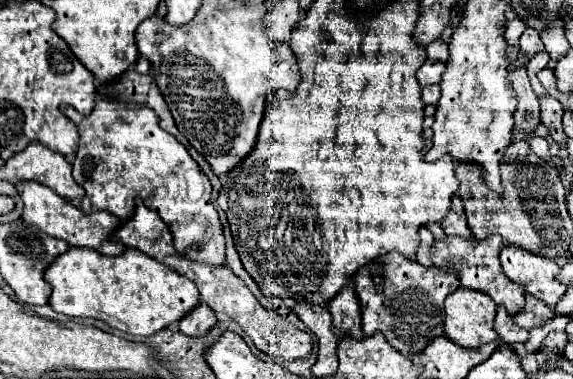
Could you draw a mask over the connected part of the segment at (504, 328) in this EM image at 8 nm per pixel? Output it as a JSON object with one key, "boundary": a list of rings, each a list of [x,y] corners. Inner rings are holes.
{"boundary":[[[498,306],[498,314],[496,314],[496,320],[494,320],[494,330],[502,338],[502,342],[506,342],[506,344],[514,344],[514,342],[526,344],[528,336],[530,336],[528,330],[514,324],[514,318],[504,310],[504,306]]]}

